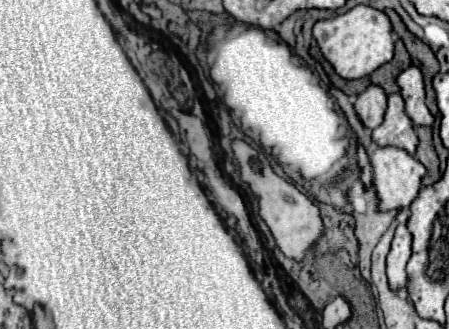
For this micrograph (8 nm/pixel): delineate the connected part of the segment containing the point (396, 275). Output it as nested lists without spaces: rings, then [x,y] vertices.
[[[400,222],[392,240],[392,248],[386,260],[386,272],[388,272],[388,282],[390,286],[394,286],[394,290],[402,290],[406,288],[406,262],[410,258],[410,250],[412,250],[412,234],[406,228],[406,222]]]

